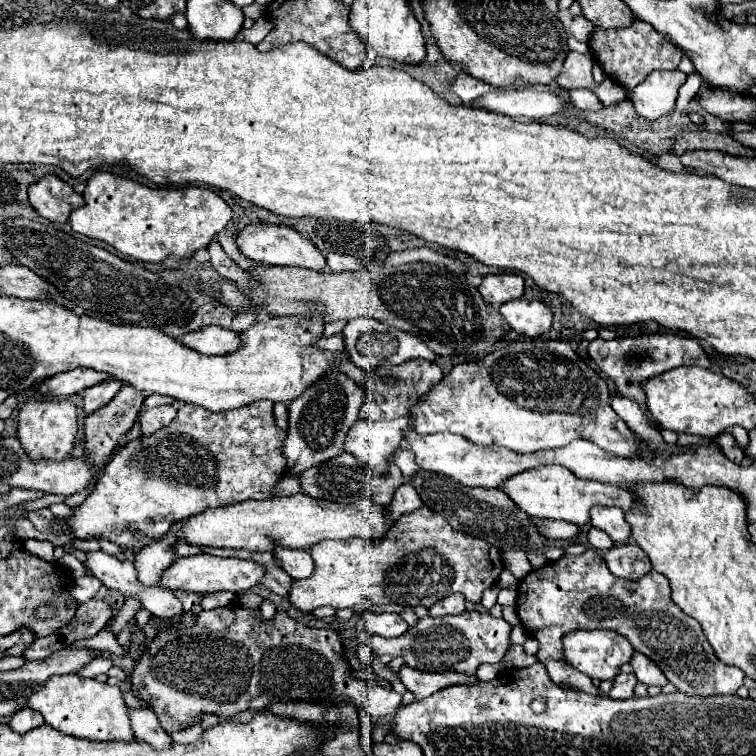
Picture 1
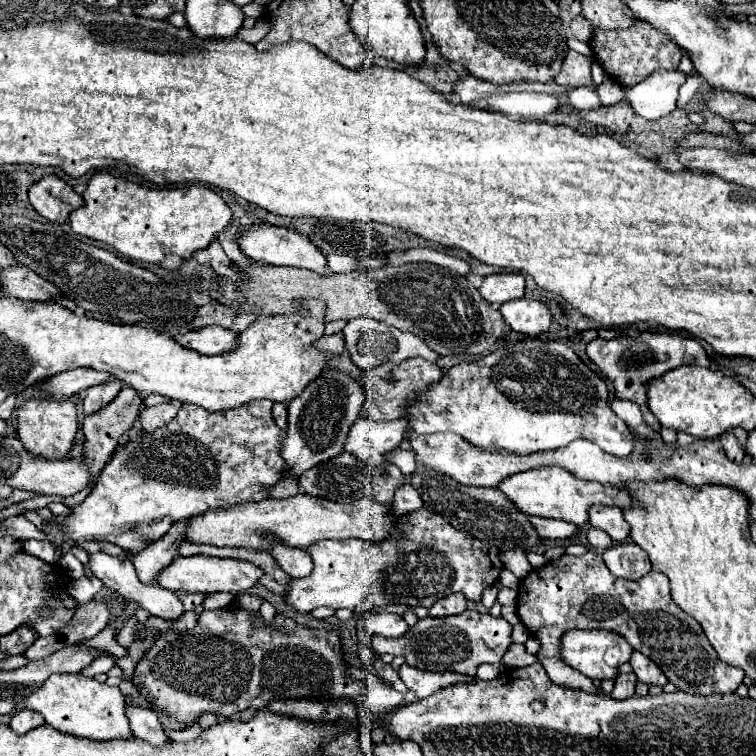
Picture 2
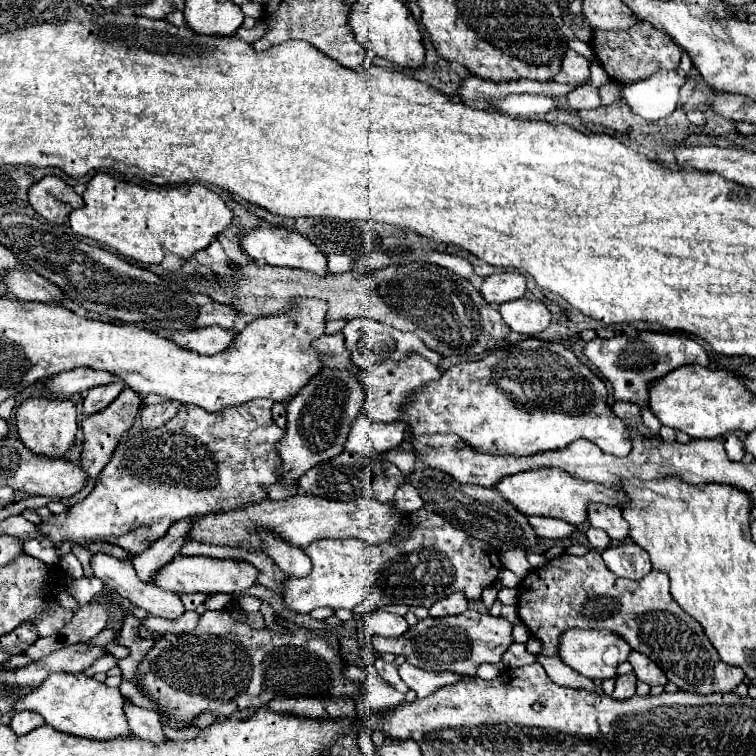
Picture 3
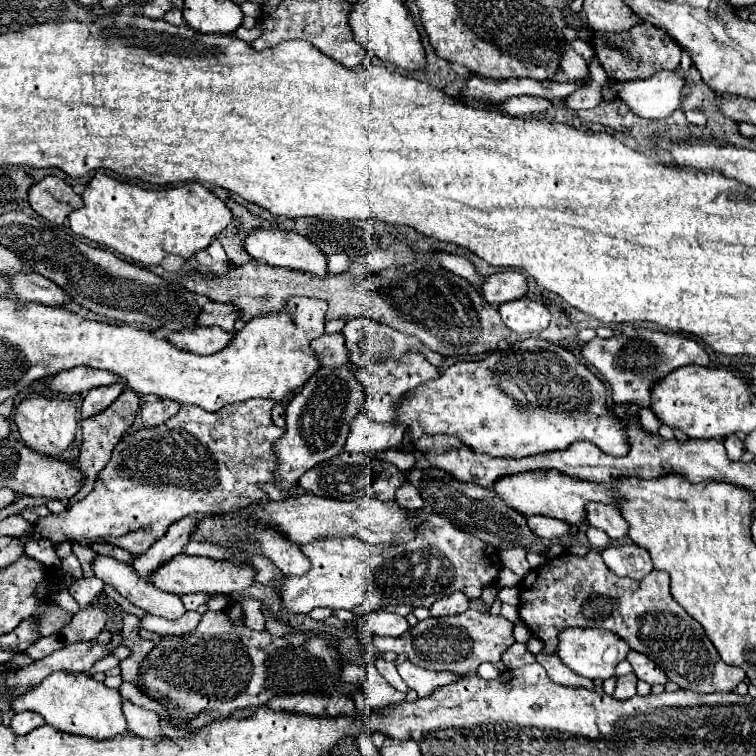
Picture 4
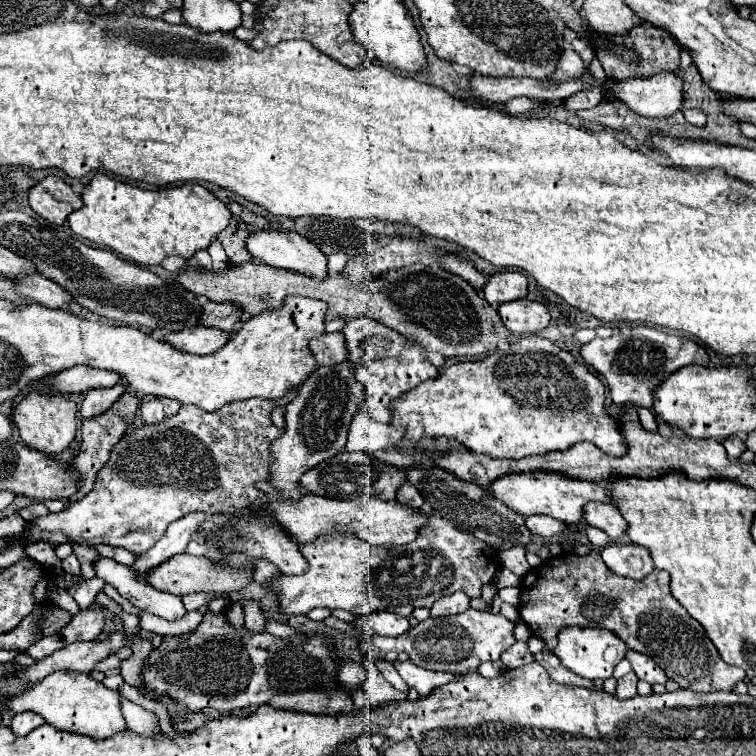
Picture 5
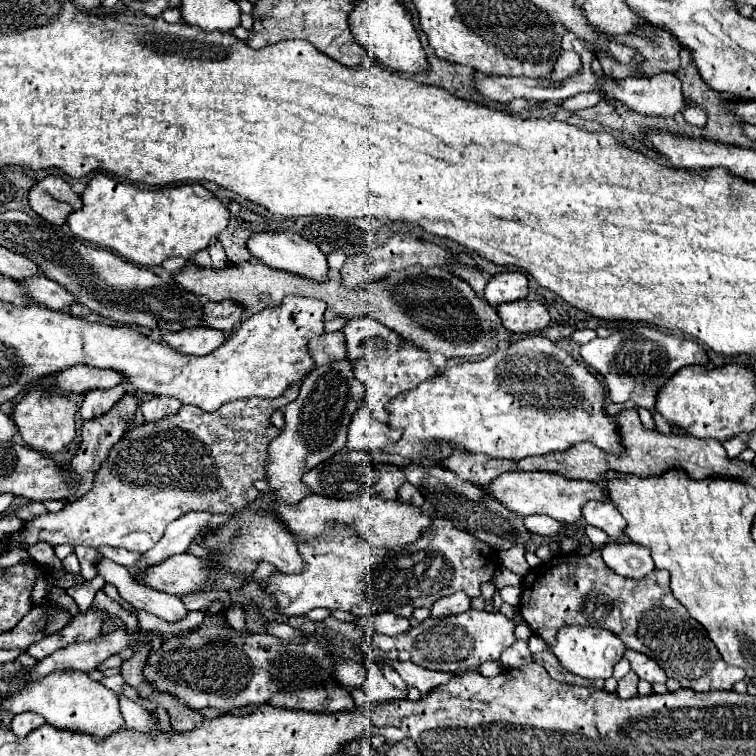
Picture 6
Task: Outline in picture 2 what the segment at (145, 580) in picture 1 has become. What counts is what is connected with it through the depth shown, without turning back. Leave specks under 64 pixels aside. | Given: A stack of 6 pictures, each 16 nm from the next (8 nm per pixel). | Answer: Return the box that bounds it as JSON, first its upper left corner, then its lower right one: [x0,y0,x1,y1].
[132,520,188,584]

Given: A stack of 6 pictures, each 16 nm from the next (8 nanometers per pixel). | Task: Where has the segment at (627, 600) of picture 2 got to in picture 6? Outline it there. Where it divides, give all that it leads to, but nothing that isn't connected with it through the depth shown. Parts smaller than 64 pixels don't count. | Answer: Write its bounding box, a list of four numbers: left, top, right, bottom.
[520,550,746,692]

